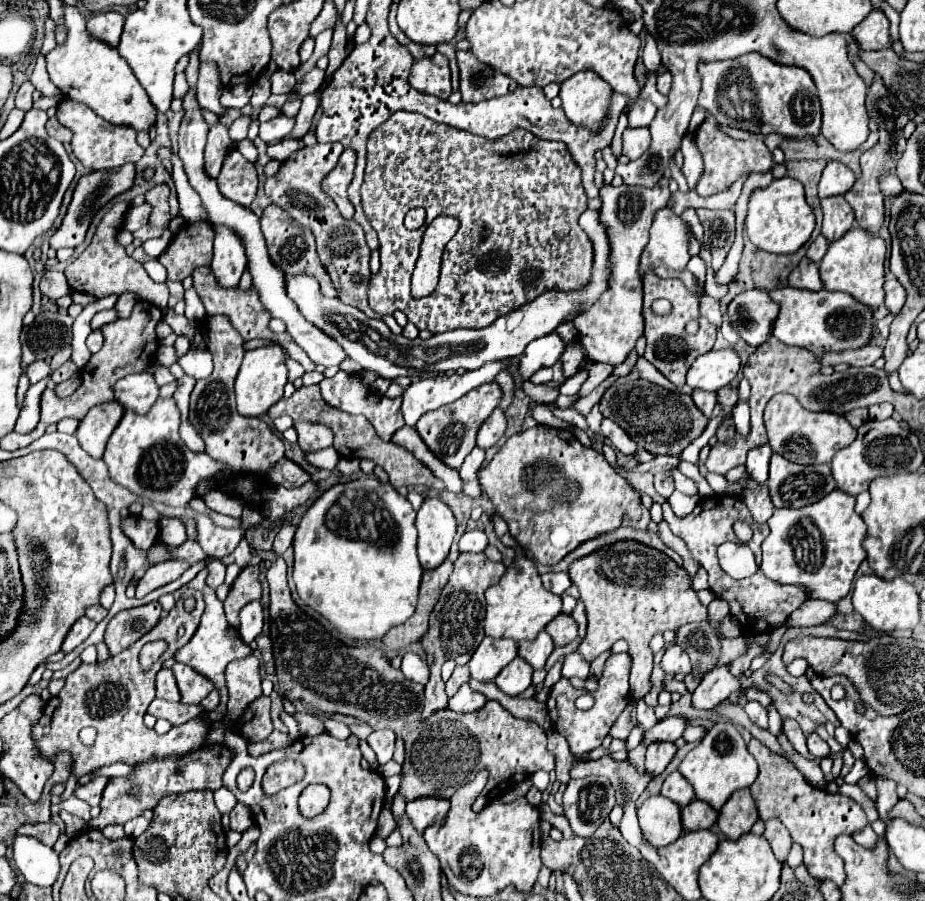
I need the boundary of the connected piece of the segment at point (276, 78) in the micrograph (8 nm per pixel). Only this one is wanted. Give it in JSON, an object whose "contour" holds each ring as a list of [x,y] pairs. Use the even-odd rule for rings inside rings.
{"contour":[[[277,70],[270,78],[272,94],[287,94],[294,88],[296,79],[293,72]]]}

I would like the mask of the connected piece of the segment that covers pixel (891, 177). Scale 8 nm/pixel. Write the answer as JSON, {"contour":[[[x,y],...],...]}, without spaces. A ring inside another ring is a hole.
{"contour":[[[888,172],[888,174],[882,174],[880,176],[880,186],[882,186],[882,194],[884,196],[896,196],[902,192],[902,184],[898,180],[898,176],[894,172]]]}

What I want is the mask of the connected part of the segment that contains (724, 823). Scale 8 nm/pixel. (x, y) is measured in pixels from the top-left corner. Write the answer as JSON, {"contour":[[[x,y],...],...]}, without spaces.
{"contour":[[[738,790],[720,808],[716,824],[726,838],[738,840],[742,834],[750,832],[756,820],[758,820],[758,810],[754,798],[750,796],[750,790]]]}

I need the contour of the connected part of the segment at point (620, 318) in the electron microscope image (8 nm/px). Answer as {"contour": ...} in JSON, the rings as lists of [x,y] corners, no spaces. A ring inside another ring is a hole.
{"contour":[[[660,178],[658,186],[604,186],[600,190],[602,208],[600,220],[610,234],[610,260],[612,274],[608,280],[608,290],[594,302],[590,310],[576,318],[576,330],[580,334],[580,344],[586,350],[586,358],[592,362],[620,364],[626,360],[634,348],[638,334],[644,330],[642,320],[642,280],[638,278],[638,260],[648,242],[648,228],[656,210],[664,208],[670,198],[668,178]]]}

